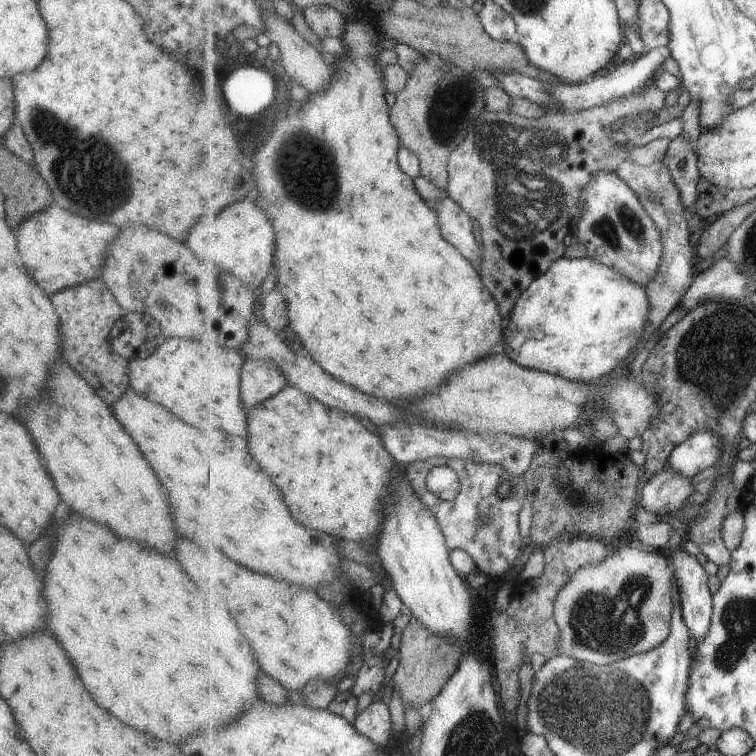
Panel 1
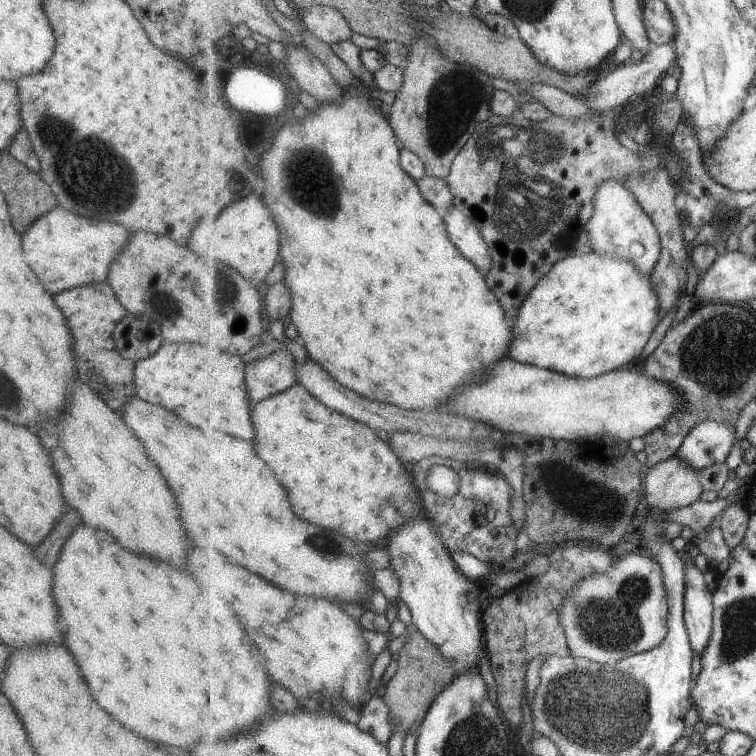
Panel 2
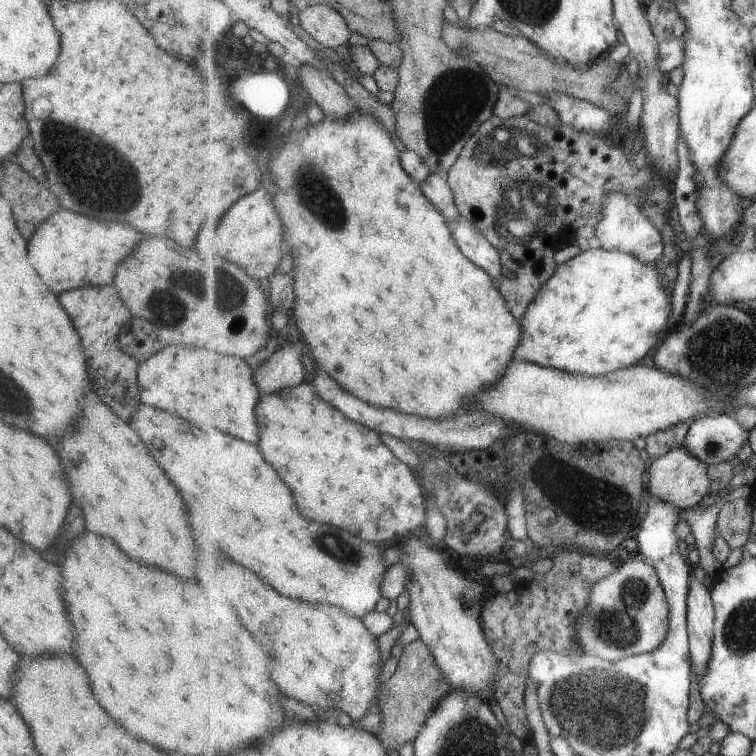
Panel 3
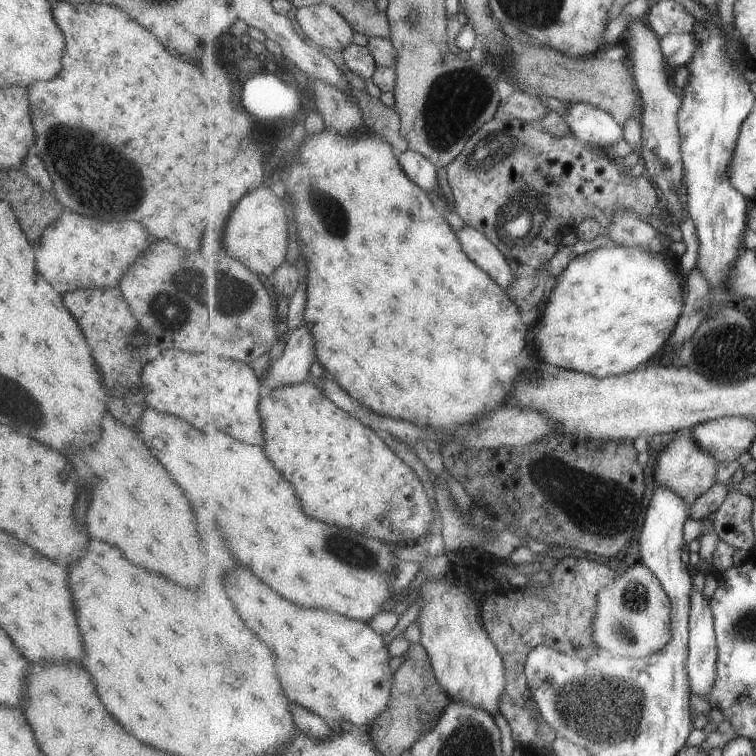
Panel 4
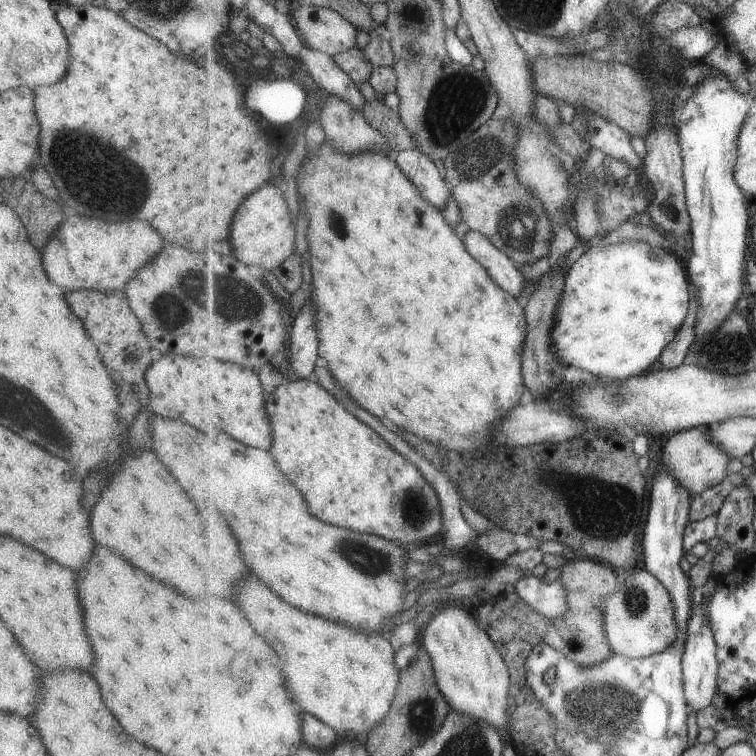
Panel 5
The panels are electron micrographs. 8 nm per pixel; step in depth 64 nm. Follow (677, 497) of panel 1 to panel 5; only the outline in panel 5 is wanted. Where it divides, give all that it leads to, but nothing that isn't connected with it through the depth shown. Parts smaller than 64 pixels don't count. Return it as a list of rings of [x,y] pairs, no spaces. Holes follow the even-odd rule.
[[[699,425],[697,428],[676,432],[664,444],[661,449],[662,469],[674,474],[681,486],[685,486],[694,497],[727,479],[727,470],[734,458],[713,444],[713,438],[709,438],[709,427]]]

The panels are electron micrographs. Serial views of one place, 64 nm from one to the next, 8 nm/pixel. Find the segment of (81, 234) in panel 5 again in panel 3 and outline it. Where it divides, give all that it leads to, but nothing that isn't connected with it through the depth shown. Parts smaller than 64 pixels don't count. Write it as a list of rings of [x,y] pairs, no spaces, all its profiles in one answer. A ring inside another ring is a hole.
[[[57,208],[57,212],[47,216],[31,236],[31,266],[55,294],[81,286],[112,285],[117,264],[133,252],[141,236],[125,222],[97,222],[88,216]]]

